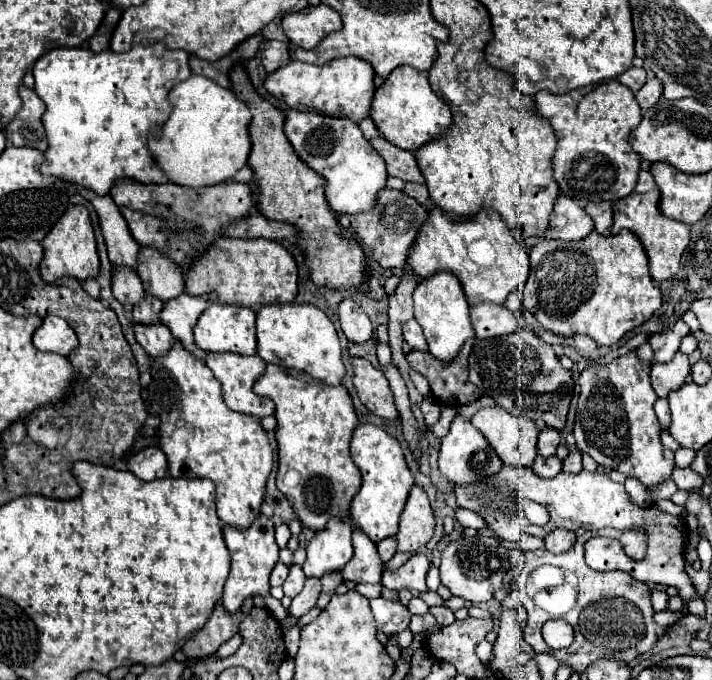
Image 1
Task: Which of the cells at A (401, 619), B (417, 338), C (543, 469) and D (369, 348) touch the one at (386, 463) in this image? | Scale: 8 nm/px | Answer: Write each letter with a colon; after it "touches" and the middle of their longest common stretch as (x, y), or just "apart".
A: apart
B: apart
C: apart
D: apart

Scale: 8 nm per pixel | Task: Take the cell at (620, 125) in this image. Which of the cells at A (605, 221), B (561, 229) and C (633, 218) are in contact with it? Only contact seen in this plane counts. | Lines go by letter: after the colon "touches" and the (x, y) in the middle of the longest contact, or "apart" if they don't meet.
A: touches (598, 201)
B: touches (570, 196)
C: touches (623, 197)

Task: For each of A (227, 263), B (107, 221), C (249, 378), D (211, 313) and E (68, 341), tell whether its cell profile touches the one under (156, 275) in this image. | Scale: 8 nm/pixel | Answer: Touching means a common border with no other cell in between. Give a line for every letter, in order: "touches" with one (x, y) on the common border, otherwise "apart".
A: touches (184, 282)
B: touches (138, 259)
C: apart
D: apart
E: apart

